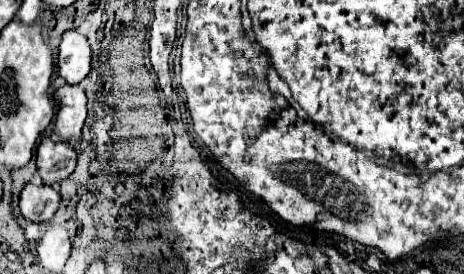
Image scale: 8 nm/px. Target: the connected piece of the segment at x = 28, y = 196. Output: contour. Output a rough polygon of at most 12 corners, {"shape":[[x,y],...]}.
{"shape":[[29,182],[19,208],[27,220],[55,214],[61,196],[55,188]]}

